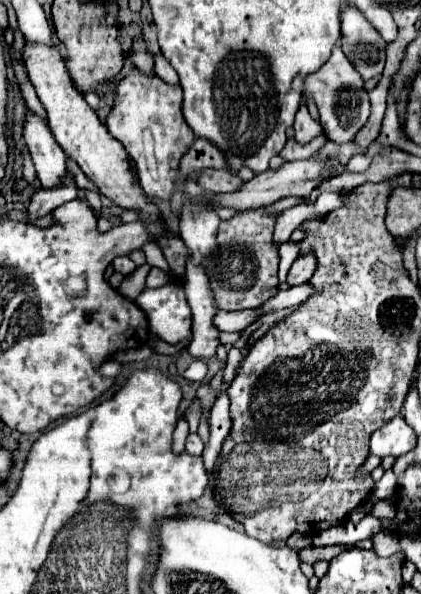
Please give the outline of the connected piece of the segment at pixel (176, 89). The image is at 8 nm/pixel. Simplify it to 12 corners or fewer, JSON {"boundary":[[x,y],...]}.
{"boundary":[[133,69],[105,119],[143,191],[173,197],[195,141],[179,85]]}

